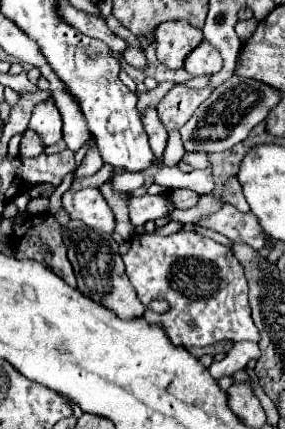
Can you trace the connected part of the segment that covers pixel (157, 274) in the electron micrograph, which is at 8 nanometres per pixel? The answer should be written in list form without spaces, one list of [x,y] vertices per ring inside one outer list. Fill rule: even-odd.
[[[181,228],[169,236],[133,236],[131,250],[123,256],[125,272],[145,304],[143,318],[165,330],[175,346],[209,346],[219,340],[259,342],[261,334],[251,318],[243,266],[219,242]],[[153,300],[169,302],[165,314],[149,308]]]

